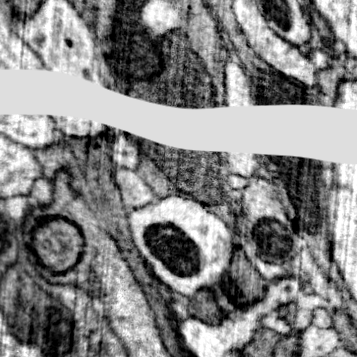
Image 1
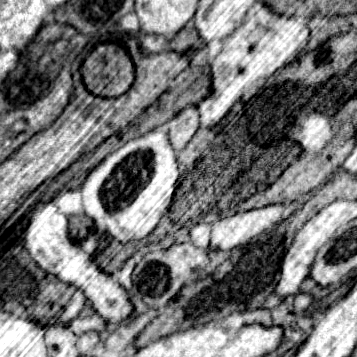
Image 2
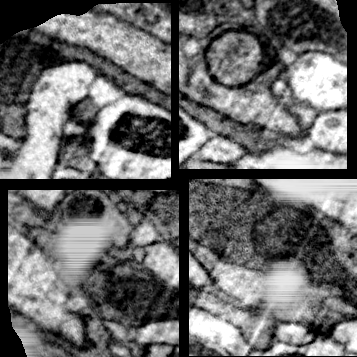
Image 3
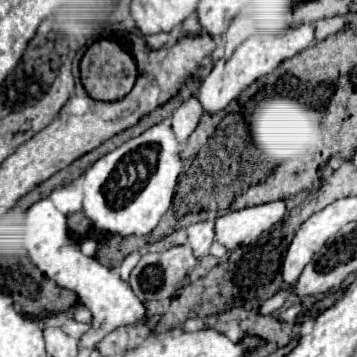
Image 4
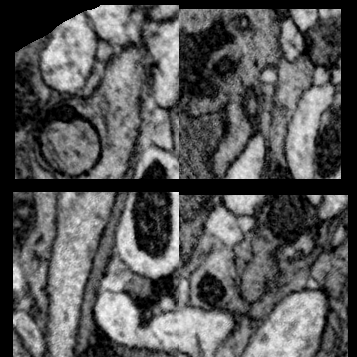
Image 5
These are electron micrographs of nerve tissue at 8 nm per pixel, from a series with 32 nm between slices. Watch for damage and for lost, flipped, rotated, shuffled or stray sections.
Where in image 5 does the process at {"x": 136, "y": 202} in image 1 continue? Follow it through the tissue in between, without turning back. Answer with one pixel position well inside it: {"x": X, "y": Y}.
{"x": 158, "y": 127}

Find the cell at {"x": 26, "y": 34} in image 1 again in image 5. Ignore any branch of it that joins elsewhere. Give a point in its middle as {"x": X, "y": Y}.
{"x": 169, "y": 43}

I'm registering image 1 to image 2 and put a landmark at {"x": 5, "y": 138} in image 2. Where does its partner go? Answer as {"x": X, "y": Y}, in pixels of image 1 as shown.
{"x": 104, "y": 351}

